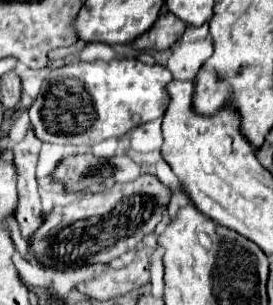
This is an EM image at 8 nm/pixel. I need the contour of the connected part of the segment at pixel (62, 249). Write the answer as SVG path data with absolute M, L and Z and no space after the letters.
M140 175L128 183L114 183L106 193L76 199L64 207L54 207L42 215L42 225L28 241L28 253L36 257L42 267L50 269L78 269L96 263L110 263L112 259L142 245L144 237L154 233L164 221L172 191L162 185L156 175Z

